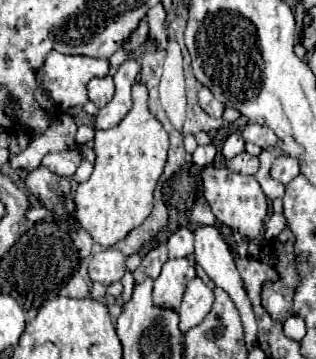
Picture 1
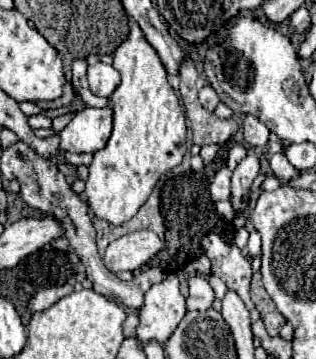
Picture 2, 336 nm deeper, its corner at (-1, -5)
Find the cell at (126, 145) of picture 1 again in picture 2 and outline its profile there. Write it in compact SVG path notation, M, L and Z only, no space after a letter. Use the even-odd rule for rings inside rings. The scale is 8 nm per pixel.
M131 20L129 34L113 52L113 68L121 74L121 84L111 94L113 132L107 146L93 154L85 196L89 208L99 218L111 224L123 224L137 214L167 168L171 170L181 164L187 150L187 126L179 98L167 82L161 58Z

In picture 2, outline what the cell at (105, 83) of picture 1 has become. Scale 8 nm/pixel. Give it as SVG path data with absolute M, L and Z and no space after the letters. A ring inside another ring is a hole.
M93 62L87 68L87 80L93 94L109 98L113 90L119 86L119 72L111 64Z

